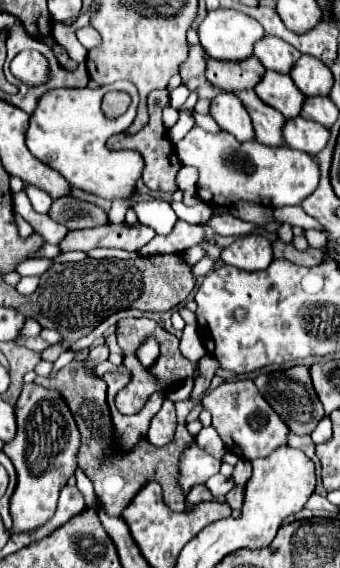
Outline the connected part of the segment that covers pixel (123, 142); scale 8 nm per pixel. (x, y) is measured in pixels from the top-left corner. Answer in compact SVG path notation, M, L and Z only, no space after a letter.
M158 89L158 91L152 91L148 95L148 113L150 113L150 119L146 123L144 129L140 129L136 135L128 137L124 133L120 135L114 135L108 139L108 149L110 150L127 150L131 149L138 151L144 159L144 171L142 171L142 181L148 189L152 191L162 191L162 193L174 193L176 191L176 173L178 169L182 167L178 157L176 157L176 151L174 151L174 145L170 143L168 139L168 131L162 127L162 109L164 105L168 103L168 91L166 89Z

